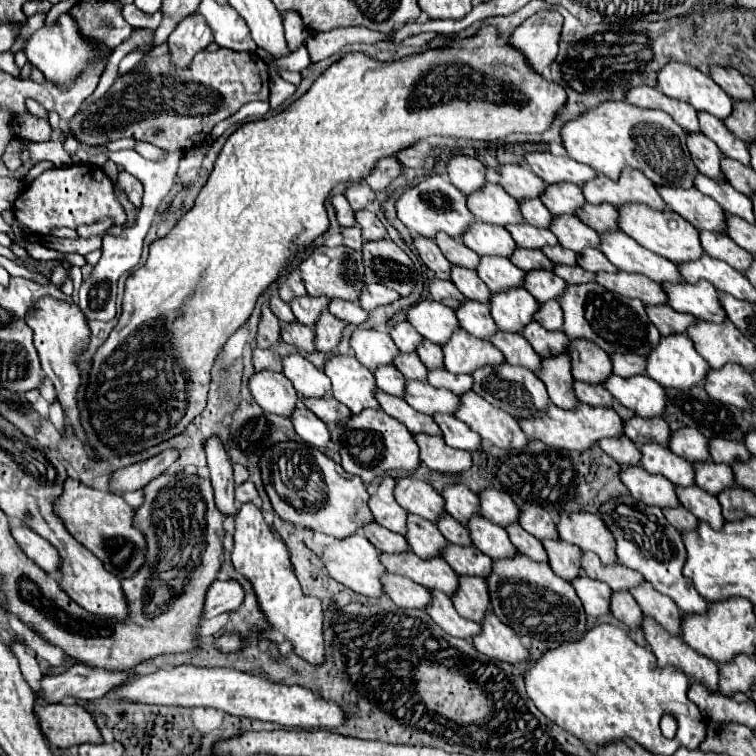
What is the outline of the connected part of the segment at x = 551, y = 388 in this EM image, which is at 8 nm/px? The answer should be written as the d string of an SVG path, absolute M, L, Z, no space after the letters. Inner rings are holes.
M550 355L542 357L542 365L538 371L534 371L536 377L546 385L548 397L556 407L562 409L574 409L578 399L574 397L572 385L572 373L570 373L570 359L566 355Z

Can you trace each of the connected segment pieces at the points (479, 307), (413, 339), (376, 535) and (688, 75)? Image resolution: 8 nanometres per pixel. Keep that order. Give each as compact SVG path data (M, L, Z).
M466 299L460 307L454 309L454 313L458 317L460 327L474 337L488 339L496 331L496 325L494 325L494 319L490 317L488 305L480 303L480 301Z
M400 321L390 329L390 337L394 341L394 345L400 351L414 351L414 345L418 345L418 341L422 341L422 335L418 331L414 331L412 325L408 325L408 321Z
M366 523L364 525L364 537L376 547L382 549L386 553L400 553L400 551L408 551L406 549L406 541L402 535L392 533L388 529L382 529L378 523Z
M670 61L658 71L658 89L674 99L690 103L696 111L706 111L718 119L732 113L732 99L700 69Z

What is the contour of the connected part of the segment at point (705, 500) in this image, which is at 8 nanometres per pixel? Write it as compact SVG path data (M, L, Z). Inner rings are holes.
M698 485L676 487L676 495L678 495L678 501L682 507L686 507L690 513L694 513L700 521L708 521L712 529L720 529L724 525L722 509L714 495L698 489Z

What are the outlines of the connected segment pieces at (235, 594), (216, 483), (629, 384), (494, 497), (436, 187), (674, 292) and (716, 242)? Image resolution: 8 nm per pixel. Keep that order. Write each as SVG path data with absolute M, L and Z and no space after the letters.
M216 581L214 585L208 587L202 619L212 619L220 613L238 609L238 605L242 603L242 597L244 597L244 591L238 581Z
M210 437L206 441L208 467L212 473L212 489L216 507L224 515L236 515L234 507L234 479L232 479L232 461L224 451L218 437Z
M610 375L602 385L618 403L632 409L640 417L662 415L662 401L666 401L666 397L662 397L662 387L654 379L646 375Z
M488 487L478 493L480 499L480 515L500 527L510 521L518 521L518 505L500 489Z
M430 175L424 181L420 181L418 185L406 189L396 203L396 213L398 213L398 219L410 231L414 231L422 237L430 237L430 239L438 231L444 231L454 239L460 239L462 233L468 229L470 221L474 219L474 215L466 207L464 195L454 185L450 185L450 181L442 175Z
M708 281L692 283L662 283L666 291L668 305L682 313L692 313L696 319L722 323L726 319L726 311L718 301L718 291Z
M702 231L700 233L700 243L704 247L704 251L716 259L726 261L728 265L732 265L738 271L746 271L752 263L752 255L738 247L728 235L724 233L712 233L712 231Z

